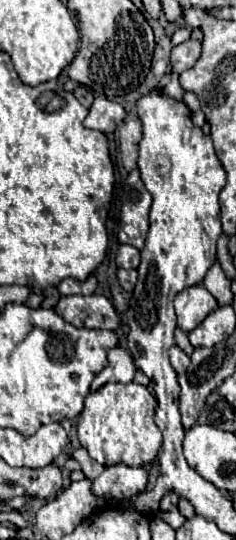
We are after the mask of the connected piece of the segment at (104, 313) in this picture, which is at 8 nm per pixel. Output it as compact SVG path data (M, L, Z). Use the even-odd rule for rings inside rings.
M71 295L71 297L61 297L53 311L59 317L63 317L65 321L69 321L71 325L77 325L77 327L83 325L87 329L111 329L113 331L119 325L119 315L117 315L115 307L103 295Z

